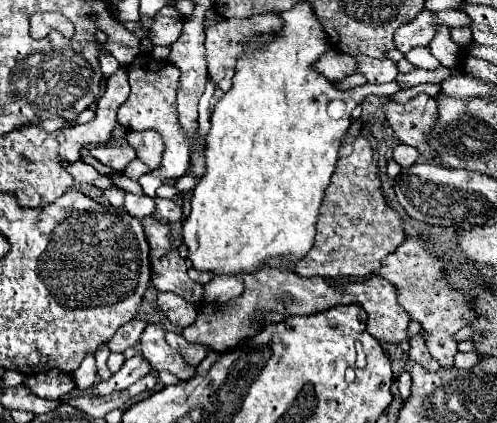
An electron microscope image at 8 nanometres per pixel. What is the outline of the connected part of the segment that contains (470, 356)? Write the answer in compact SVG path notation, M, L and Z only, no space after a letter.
M456 352L454 354L454 366L460 370L470 370L476 364L478 356L476 352Z

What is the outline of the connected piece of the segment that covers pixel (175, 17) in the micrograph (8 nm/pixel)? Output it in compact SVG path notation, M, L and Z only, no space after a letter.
M164 6L152 18L152 26L148 30L148 38L150 38L152 44L168 46L174 40L178 40L180 32L182 32L182 16L178 14L176 8Z

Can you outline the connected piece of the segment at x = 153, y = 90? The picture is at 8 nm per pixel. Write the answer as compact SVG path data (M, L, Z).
M148 52L138 54L126 66L128 68L124 68L124 70L128 74L130 98L118 110L118 122L126 130L148 130L148 128L154 128L154 130L158 130L162 134L162 138L166 142L164 158L162 158L162 164L156 170L156 174L146 174L146 176L142 176L138 180L146 196L156 196L156 190L162 186L162 182L166 178L176 178L176 176L182 176L186 172L188 160L190 160L190 152L188 152L190 148L186 148L186 134L182 132L182 128L178 128L176 88L178 88L180 70L174 64L170 64L168 60L152 58L152 54L148 54Z

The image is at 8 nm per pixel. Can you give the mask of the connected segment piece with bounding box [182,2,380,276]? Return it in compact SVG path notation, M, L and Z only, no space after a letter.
M298 2L294 4L290 10L280 12L278 14L282 18L282 28L276 32L276 38L270 42L264 42L262 46L248 46L244 42L242 54L238 54L236 60L236 74L232 78L232 88L222 96L222 100L216 104L212 116L210 116L210 132L208 132L208 150L206 150L206 174L202 176L200 184L194 188L194 198L192 198L192 212L188 214L186 222L182 224L182 238L188 246L188 256L194 264L194 268L198 270L214 270L216 276L220 274L230 274L230 276L240 276L244 272L256 272L262 262L270 256L280 256L286 254L292 260L302 258L314 242L314 234L316 234L316 218L318 218L318 210L324 198L324 190L330 184L330 178L334 174L336 162L338 162L338 152L340 152L340 144L342 138L346 134L346 130L350 128L350 116L352 110L356 108L356 104L362 104L368 96L372 96L374 92L380 92L380 84L374 86L356 86L350 90L340 90L336 88L336 84L332 80L328 80L326 76L322 76L320 72L314 70L314 64L320 60L322 54L326 54L330 50L330 42L328 36L322 28L322 24L318 22L318 18L314 16L314 10L308 2Z

